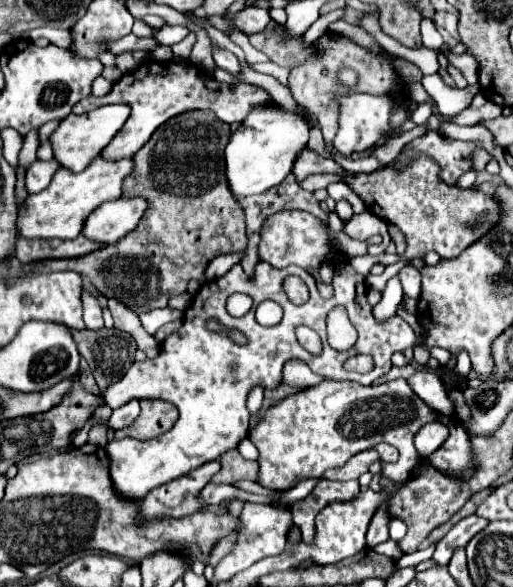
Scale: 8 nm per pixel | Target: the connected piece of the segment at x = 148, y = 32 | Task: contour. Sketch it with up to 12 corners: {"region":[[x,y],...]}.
{"region":[[135,19],[132,33],[139,38],[151,37],[152,29],[142,19]]}

